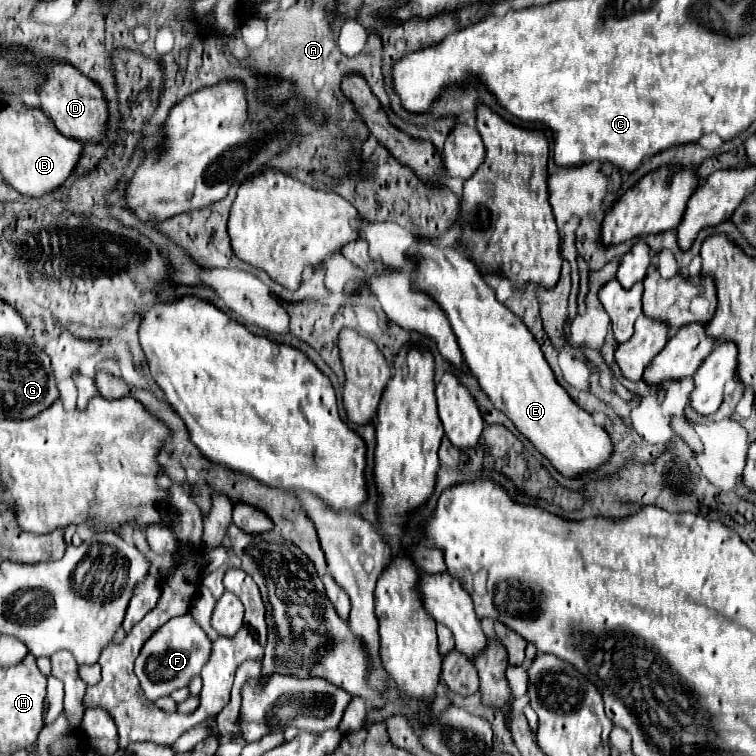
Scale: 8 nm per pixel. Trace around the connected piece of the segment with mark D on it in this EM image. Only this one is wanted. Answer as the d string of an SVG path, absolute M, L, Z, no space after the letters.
M72 65L44 67L48 79L40 87L40 109L52 117L58 131L78 139L80 143L100 145L108 131L108 101L102 87L96 87L92 79L84 79Z

